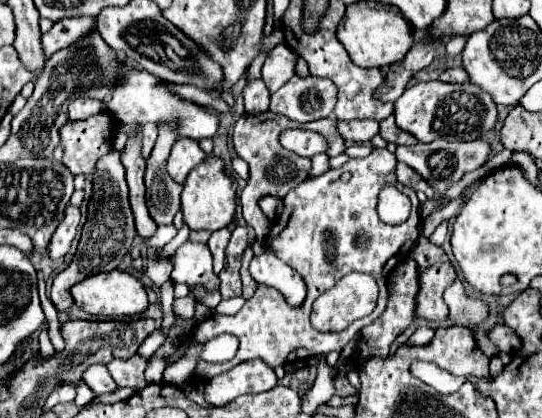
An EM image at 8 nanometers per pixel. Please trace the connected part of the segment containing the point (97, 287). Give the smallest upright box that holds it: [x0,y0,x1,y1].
[70,270,148,318]

